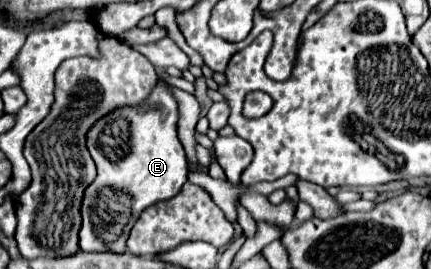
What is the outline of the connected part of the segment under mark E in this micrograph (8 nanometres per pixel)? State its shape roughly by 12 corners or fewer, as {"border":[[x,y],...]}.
{"border":[[159,79],[97,121],[81,251],[125,253],[187,181],[177,103]]}

